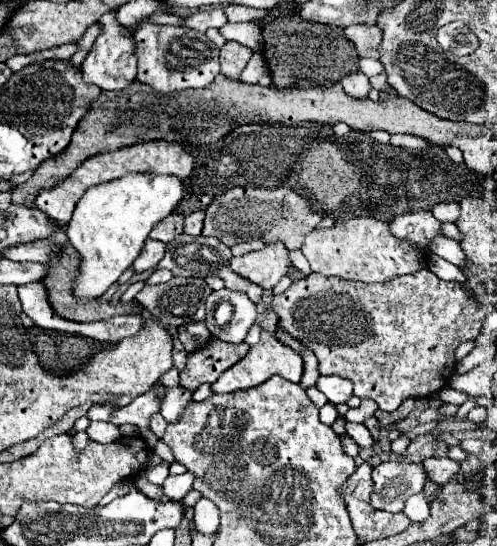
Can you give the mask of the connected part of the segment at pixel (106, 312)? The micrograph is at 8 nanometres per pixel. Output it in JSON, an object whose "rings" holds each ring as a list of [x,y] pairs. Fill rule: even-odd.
{"rings":[[[66,247],[62,251],[62,255],[56,259],[56,261],[50,261],[50,271],[44,279],[44,285],[48,289],[48,295],[50,295],[50,303],[52,307],[56,309],[58,315],[66,317],[66,319],[72,319],[72,321],[82,321],[82,323],[90,323],[90,321],[100,321],[100,319],[106,319],[106,317],[114,317],[114,315],[138,315],[142,313],[142,305],[138,305],[136,301],[132,303],[122,303],[122,301],[106,301],[106,303],[100,303],[100,299],[90,299],[88,303],[80,303],[74,293],[72,293],[72,283],[76,281],[78,277],[78,265],[80,265],[80,257],[76,253],[74,247]]]}

